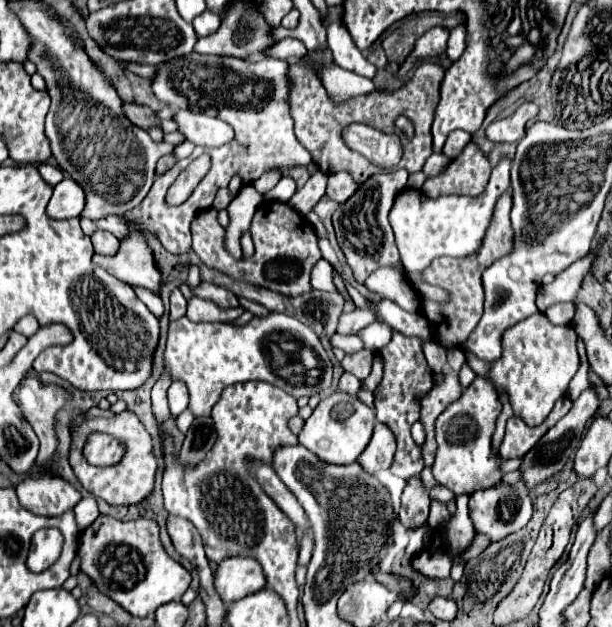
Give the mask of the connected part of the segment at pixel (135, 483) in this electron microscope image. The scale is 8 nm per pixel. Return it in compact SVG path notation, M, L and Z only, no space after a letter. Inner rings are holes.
M125 409L117 415L111 415L111 417L91 417L91 419L85 419L83 413L79 413L71 425L71 451L69 451L69 463L75 471L75 477L79 479L79 483L89 491L93 493L95 497L101 497L105 499L109 505L137 505L141 503L143 499L147 499L153 491L153 485L155 485L155 475L157 475L157 459L153 455L153 443L151 443L151 435L147 433L147 429L141 425L139 417ZM93 431L103 431L103 433L109 433L109 435L115 435L119 437L125 445L127 445L127 453L123 457L123 461L115 467L93 467L85 461L83 457L83 443L85 439L93 433Z

